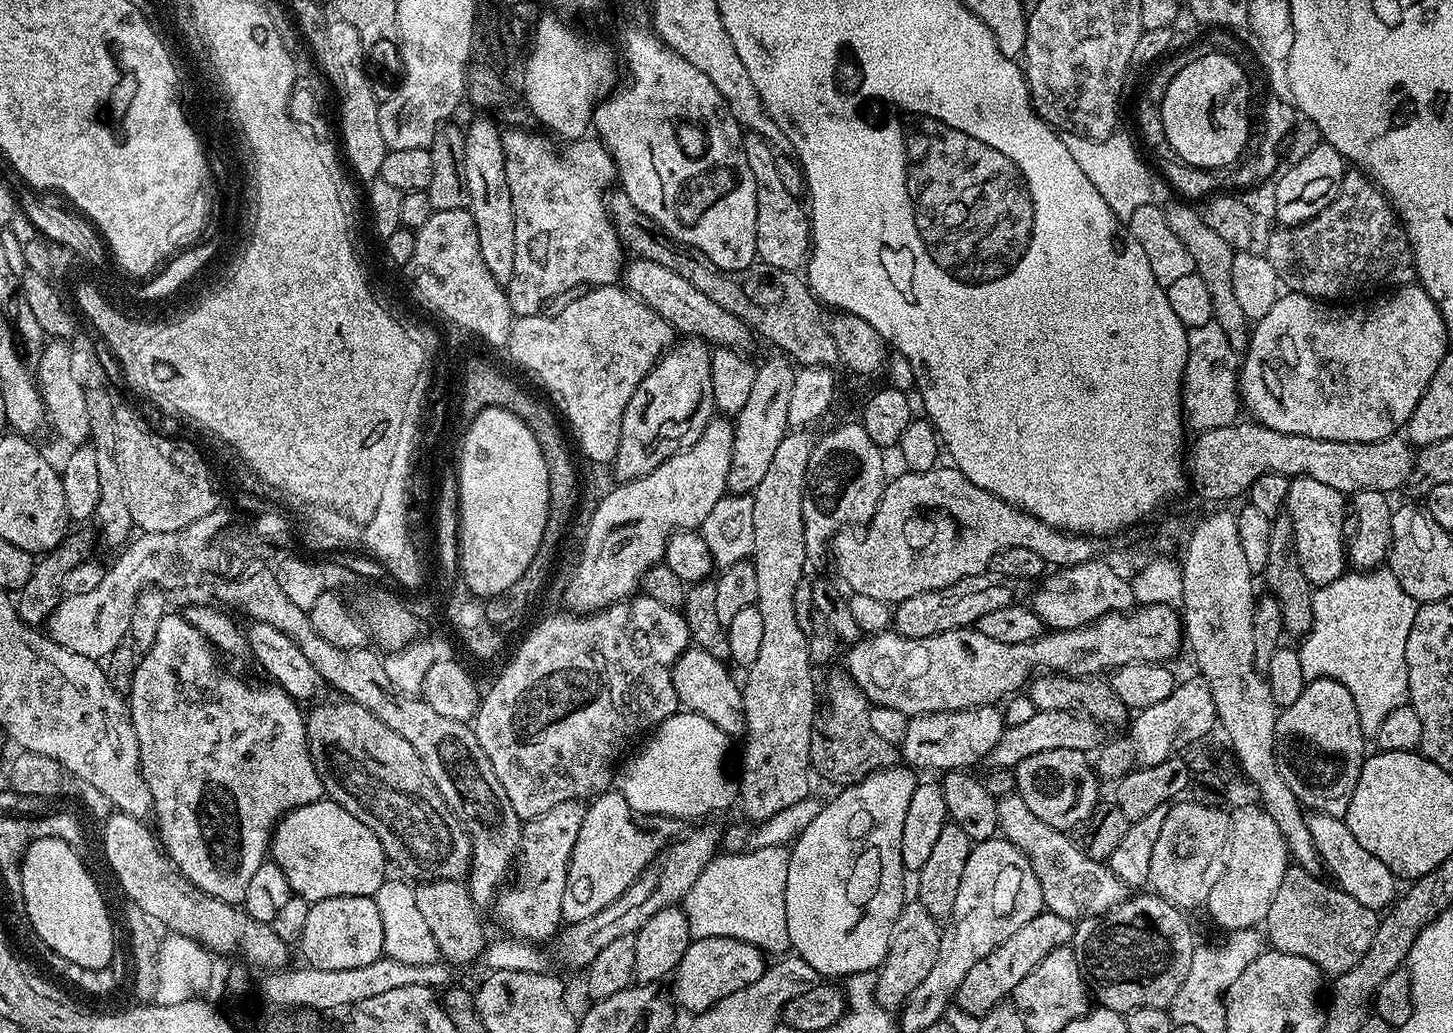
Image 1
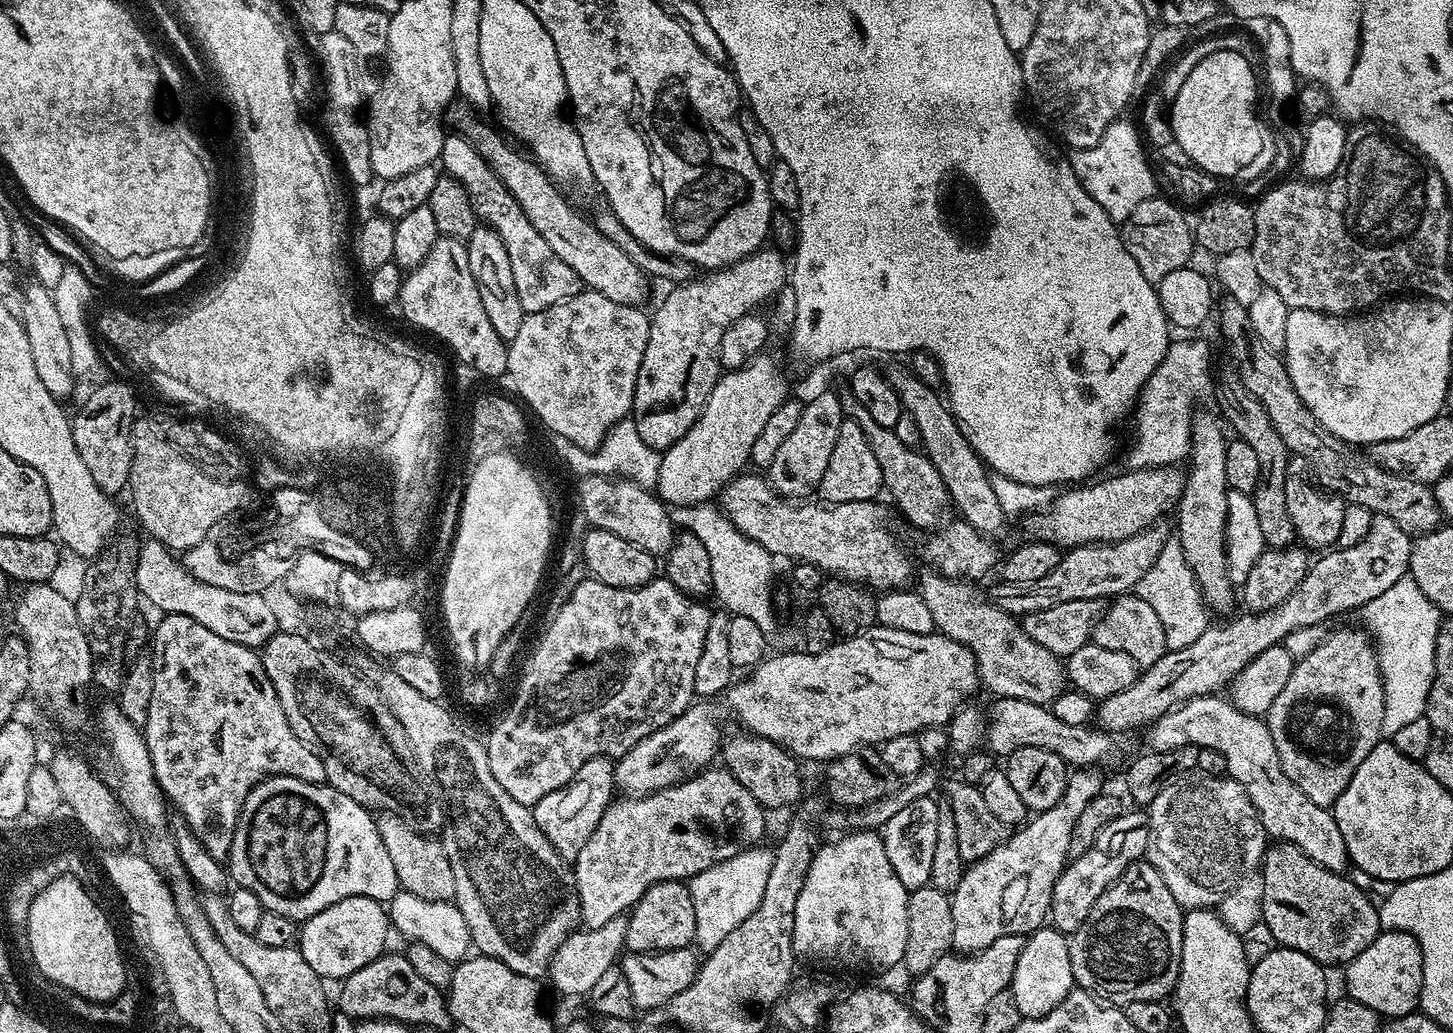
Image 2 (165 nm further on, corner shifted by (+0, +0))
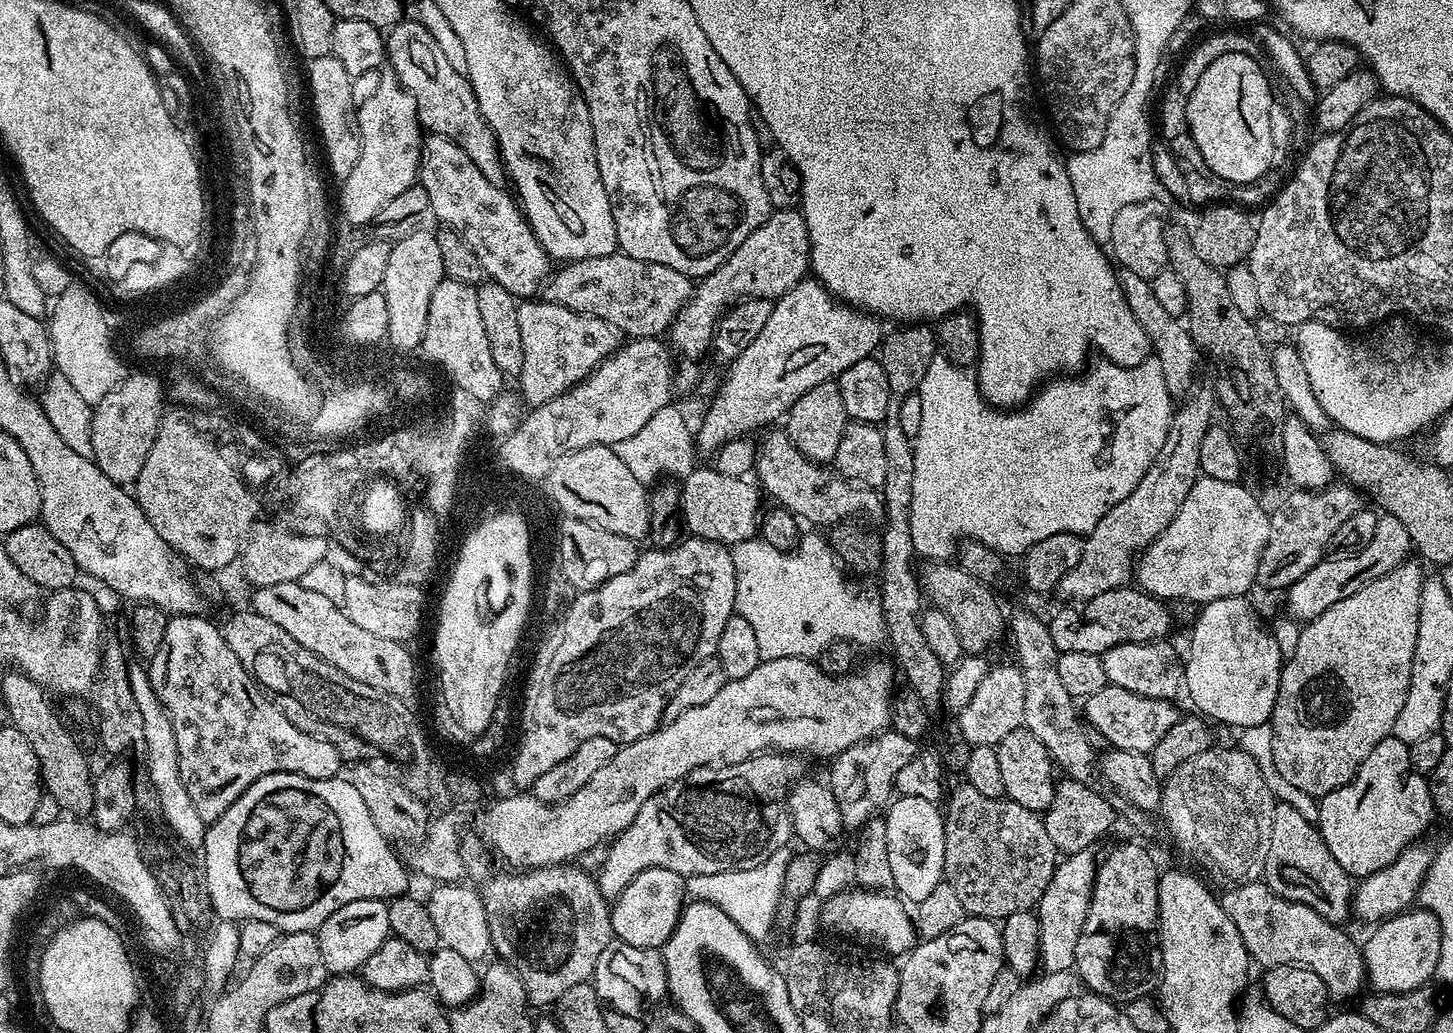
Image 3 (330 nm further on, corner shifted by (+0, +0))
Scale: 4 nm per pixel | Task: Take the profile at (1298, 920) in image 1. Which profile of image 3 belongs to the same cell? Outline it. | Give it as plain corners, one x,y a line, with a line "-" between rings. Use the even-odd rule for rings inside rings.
1277,803
1272,809
1270,850
1266,850
1262,880
1274,894
1292,903
1308,906
1332,924
1343,925
1343,920
1348,915
1353,915
1353,877
1342,870
1342,866
1338,866
1338,861
1334,859
1334,854
1330,854
1330,846
1326,846
1319,827
1302,818
1294,806

